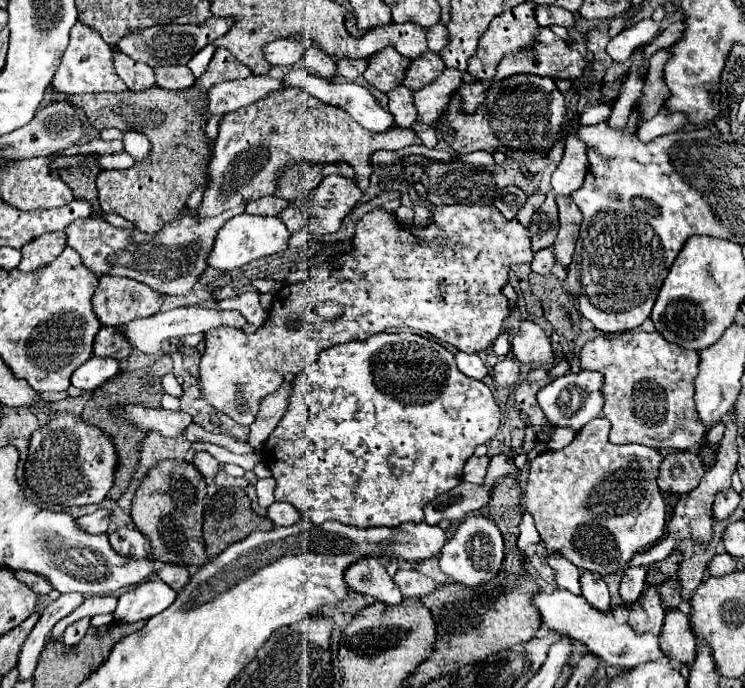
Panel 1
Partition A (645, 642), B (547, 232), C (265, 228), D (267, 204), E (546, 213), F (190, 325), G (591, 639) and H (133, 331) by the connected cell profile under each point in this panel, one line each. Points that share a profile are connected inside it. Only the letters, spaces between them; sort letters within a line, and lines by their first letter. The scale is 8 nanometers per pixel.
A G
B E
C
D
F H

